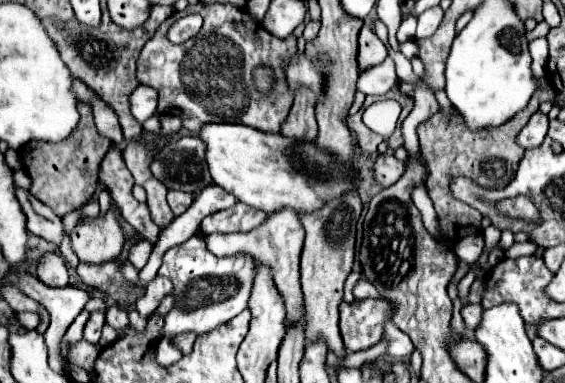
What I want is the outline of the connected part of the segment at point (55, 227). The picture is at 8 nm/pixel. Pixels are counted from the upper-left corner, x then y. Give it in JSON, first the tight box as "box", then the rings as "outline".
{"box":[16,189,64,247],"outline":[[[16,189],[16,197],[28,217],[28,231],[36,237],[42,237],[50,243],[54,243],[56,247],[60,247],[62,239],[64,239],[64,223],[62,219],[46,205],[42,205],[40,201],[36,201],[30,193]]]}

